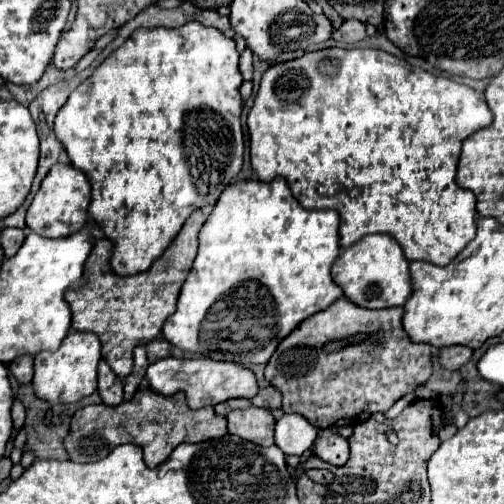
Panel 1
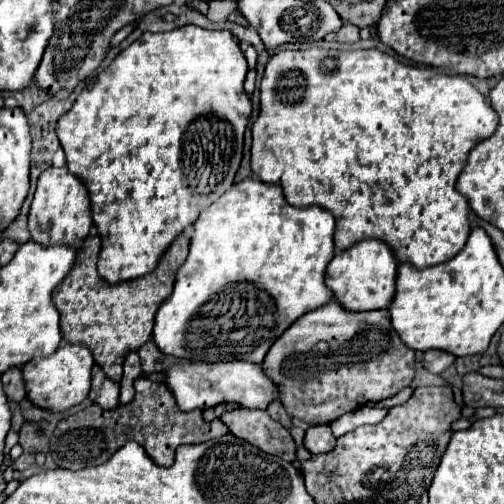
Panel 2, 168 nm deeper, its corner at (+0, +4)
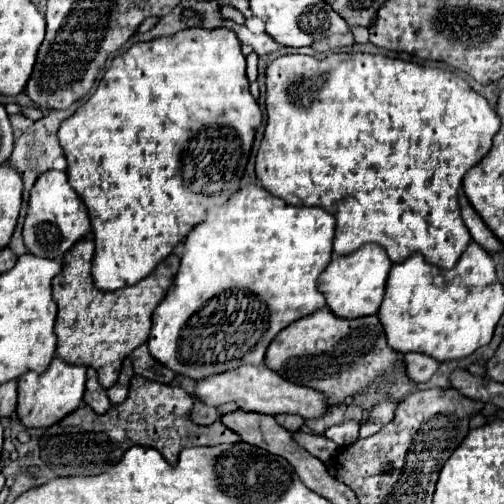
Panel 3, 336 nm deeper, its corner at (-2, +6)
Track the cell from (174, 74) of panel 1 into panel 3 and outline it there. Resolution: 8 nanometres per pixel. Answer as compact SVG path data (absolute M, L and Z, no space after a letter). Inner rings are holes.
M191 28L191 30L181 30L169 38L137 42L123 56L113 58L113 64L105 72L103 80L105 80L105 86L97 86L95 92L89 96L89 100L59 126L59 140L67 158L69 182L77 190L77 194L83 198L91 218L91 230L93 230L95 248L97 248L93 256L93 272L91 272L95 286L99 290L113 292L123 286L137 284L139 280L149 276L155 270L155 266L161 260L165 260L181 240L185 240L191 228L199 224L199 220L203 220L205 210L211 204L223 204L233 192L239 190L245 156L251 150L257 126L261 124L261 108L249 92L249 80L245 76L245 56L241 52L241 42L237 40L235 32L227 28L215 28L215 30Z

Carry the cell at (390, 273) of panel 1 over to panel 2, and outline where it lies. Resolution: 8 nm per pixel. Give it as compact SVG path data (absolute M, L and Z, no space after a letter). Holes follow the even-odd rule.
M361 240L349 250L337 252L325 272L325 284L333 292L335 300L351 312L387 308L395 296L395 278L397 278L397 260L391 248L379 240Z

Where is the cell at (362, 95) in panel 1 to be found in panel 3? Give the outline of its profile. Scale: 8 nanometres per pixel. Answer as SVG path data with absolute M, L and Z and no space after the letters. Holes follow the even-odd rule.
M339 52L339 54L329 54L325 58L313 58L305 54L285 54L273 60L267 68L267 126L263 134L263 142L257 152L257 162L255 162L255 172L257 178L261 180L263 188L269 190L273 196L279 196L287 204L293 206L319 206L327 212L331 212L337 220L335 226L335 242L333 250L337 254L351 254L355 252L361 244L365 242L375 242L381 248L387 250L389 258L393 262L403 262L411 254L421 252L425 262L435 264L439 268L453 268L471 242L471 234L467 232L467 226L463 224L461 218L461 208L459 208L459 188L461 180L467 174L469 168L473 168L491 148L493 136L499 132L499 116L497 112L489 106L489 102L477 94L461 76L433 66L431 64L417 64L407 62L401 58L389 58L383 54L367 54L367 52Z

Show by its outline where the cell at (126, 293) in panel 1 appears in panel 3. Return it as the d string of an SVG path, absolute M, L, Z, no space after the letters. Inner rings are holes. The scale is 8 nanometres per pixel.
M83 238L71 248L63 258L63 270L53 280L53 300L57 302L57 356L73 362L91 366L99 374L99 382L111 388L121 372L123 360L139 346L145 344L151 330L153 310L165 298L177 270L179 254L167 256L147 278L133 286L125 286L117 292L103 292L95 288L91 278L95 242L93 238Z

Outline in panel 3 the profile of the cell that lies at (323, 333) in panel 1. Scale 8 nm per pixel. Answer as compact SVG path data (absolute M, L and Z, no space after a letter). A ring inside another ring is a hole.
M325 306L279 332L267 348L265 364L289 382L321 392L329 406L337 406L347 396L367 392L379 378L389 380L401 358L403 354L387 344L387 336L377 316L345 320Z

